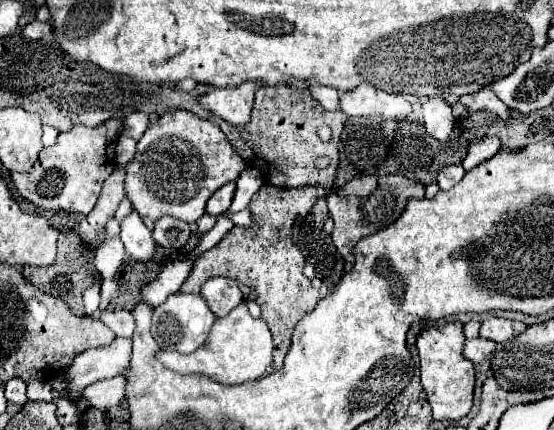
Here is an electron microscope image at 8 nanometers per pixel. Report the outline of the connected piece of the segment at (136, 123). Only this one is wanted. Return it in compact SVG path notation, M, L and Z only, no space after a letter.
M136 111L134 115L126 117L126 121L122 125L122 133L130 135L130 137L134 137L138 141L142 137L142 133L146 131L146 127L148 127L148 115L142 113L142 111Z

